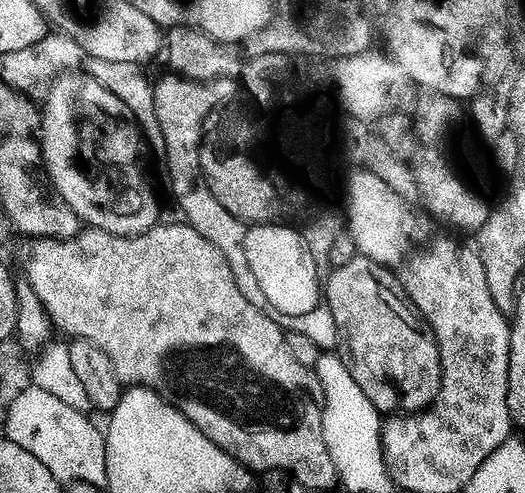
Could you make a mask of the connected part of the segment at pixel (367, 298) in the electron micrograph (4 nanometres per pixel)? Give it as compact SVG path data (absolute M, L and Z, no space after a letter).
M357 256L342 267L329 270L327 278L323 279L324 299L328 301L330 316L334 316L334 328L344 363L350 376L354 376L354 384L366 392L366 400L370 400L370 404L381 412L415 412L430 398L428 377L431 374L433 377L438 366L436 338L407 297L397 287L397 291L392 287L397 282L397 275L389 267Z

